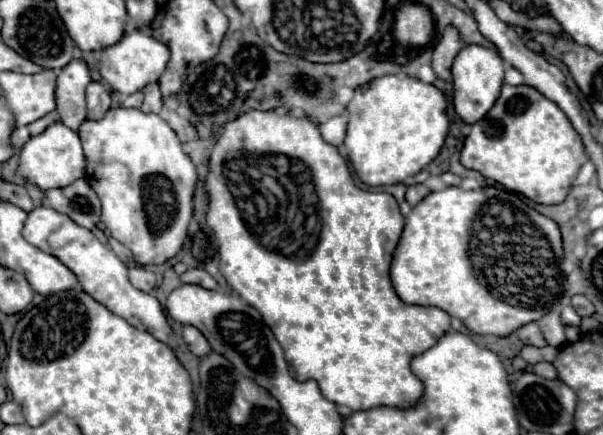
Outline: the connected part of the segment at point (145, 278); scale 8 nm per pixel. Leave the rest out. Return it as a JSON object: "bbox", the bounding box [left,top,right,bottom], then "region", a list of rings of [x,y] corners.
{"bbox":[130,267,156,293],"region":[[[132,267],[130,269],[130,283],[136,289],[148,293],[148,291],[152,291],[156,287],[156,275],[152,271],[146,271],[144,267]]]}

